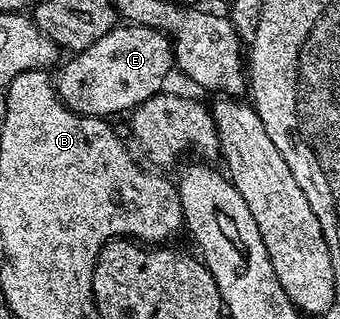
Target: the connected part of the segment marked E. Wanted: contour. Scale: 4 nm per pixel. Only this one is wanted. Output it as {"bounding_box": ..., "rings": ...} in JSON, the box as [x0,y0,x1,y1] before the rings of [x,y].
{"bounding_box":[53,25,175,117],"rings":[[[116,25],[100,41],[69,58],[57,68],[58,76],[53,76],[54,94],[69,111],[95,117],[111,117],[121,111],[130,113],[141,107],[144,101],[163,90],[162,82],[170,67],[172,71],[175,66],[169,35],[156,27],[137,25]]]}

